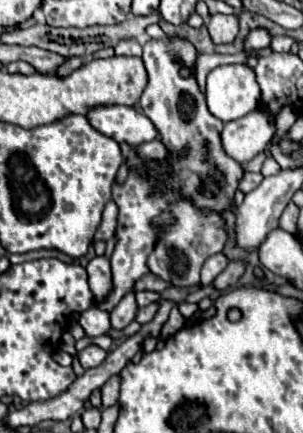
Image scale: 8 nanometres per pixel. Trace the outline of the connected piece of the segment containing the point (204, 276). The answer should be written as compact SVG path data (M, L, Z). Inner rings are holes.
M220 252L220 254L214 254L210 256L204 266L202 266L200 274L200 283L202 286L210 286L214 282L214 278L228 266L228 258Z

